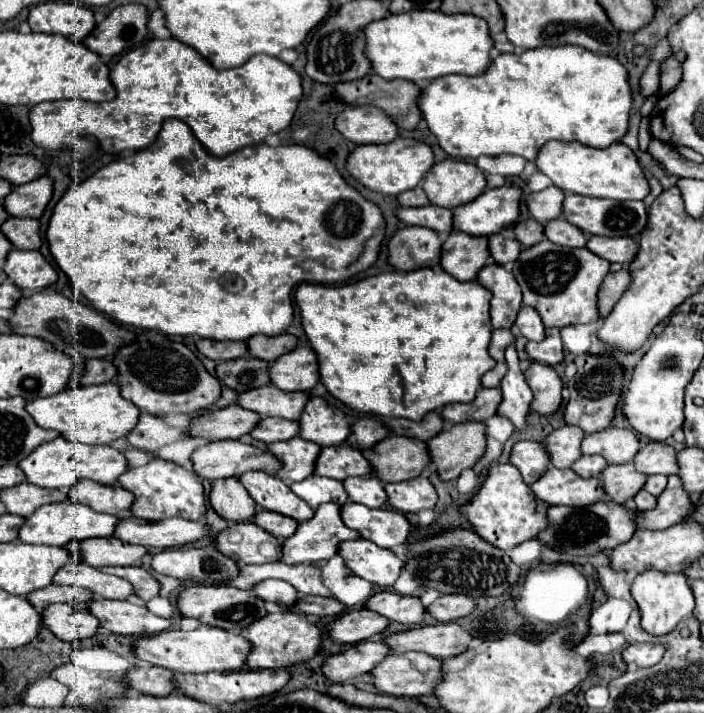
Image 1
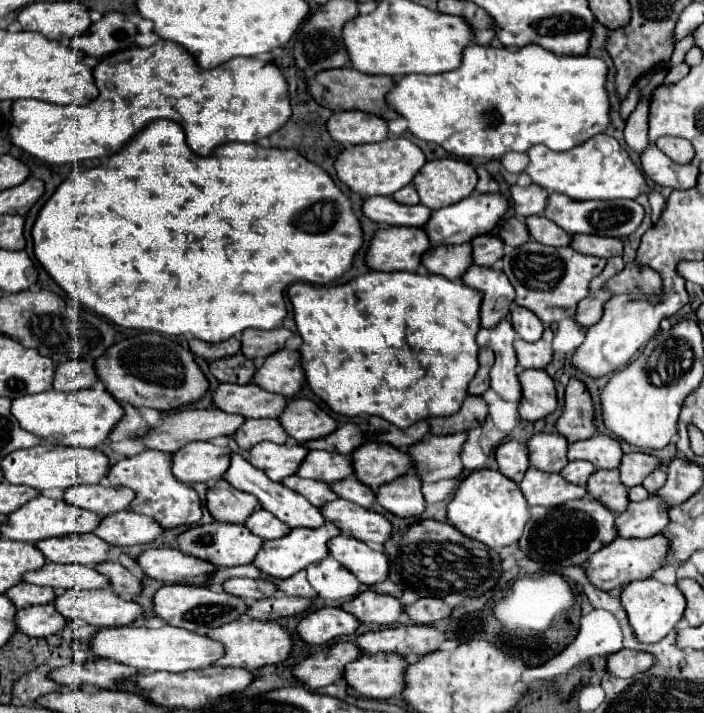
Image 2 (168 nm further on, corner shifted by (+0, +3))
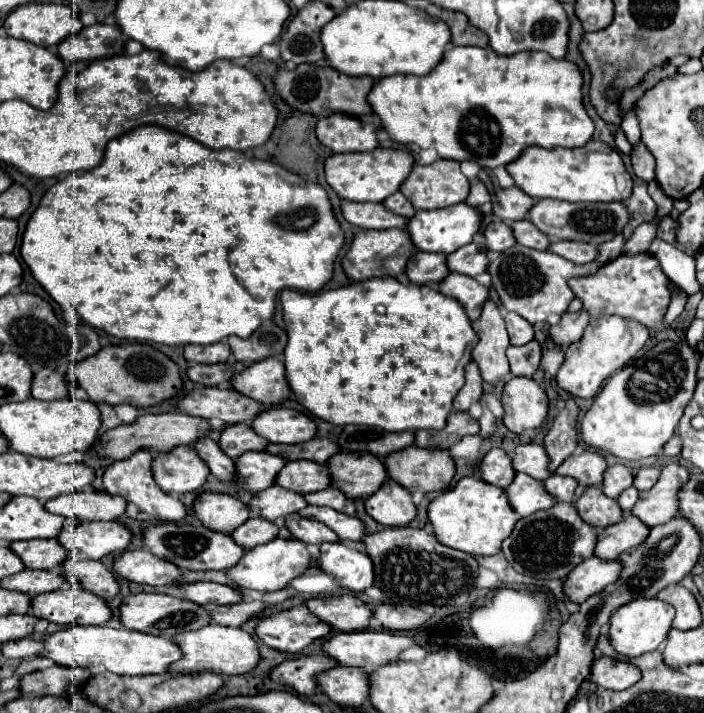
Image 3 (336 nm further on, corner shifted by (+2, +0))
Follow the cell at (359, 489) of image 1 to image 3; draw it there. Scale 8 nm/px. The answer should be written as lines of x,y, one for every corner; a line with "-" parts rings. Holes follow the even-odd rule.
324,489
324,491
316,491
316,493
308,493
304,495
304,499
310,503
310,505
324,505
324,507
332,507
340,513
346,513
346,515
354,515
354,501
346,499
338,489

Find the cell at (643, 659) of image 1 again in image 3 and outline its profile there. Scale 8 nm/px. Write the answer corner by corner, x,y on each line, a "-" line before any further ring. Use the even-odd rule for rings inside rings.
600,657
600,659
594,659
588,681
604,689
624,691
632,687
636,681
640,681
640,669
618,659

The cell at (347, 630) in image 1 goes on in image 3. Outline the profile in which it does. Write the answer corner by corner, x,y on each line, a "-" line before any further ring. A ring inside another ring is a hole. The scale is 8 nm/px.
304,605
272,613
256,625
260,641
284,653
300,653
306,645
326,637
330,631
330,625
318,621

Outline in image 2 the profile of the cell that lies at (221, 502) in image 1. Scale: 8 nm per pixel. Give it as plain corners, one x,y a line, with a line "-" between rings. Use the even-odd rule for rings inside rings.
220,478
216,486
208,488
206,492
206,508
218,522
234,522
234,524
240,524
240,520
246,522
246,518
256,510
256,506
258,500
254,496
236,490
224,478

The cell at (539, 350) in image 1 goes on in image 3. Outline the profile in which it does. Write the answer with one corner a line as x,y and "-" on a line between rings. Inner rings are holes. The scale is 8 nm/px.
530,341
522,347
508,347
506,355
510,361
512,375
532,377
540,365
540,345
536,341

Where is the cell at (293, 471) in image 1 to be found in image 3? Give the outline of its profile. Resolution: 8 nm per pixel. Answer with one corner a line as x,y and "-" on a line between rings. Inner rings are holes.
248,451
234,461
236,487
240,491
258,493
274,485
278,471
284,467
284,459
266,451

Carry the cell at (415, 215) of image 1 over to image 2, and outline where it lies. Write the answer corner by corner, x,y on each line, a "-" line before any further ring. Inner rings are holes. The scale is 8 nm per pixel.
372,196
364,202
362,210
374,222
384,222
392,226
418,226
418,228
422,228
432,214
432,210
422,204
402,206
394,202
390,196

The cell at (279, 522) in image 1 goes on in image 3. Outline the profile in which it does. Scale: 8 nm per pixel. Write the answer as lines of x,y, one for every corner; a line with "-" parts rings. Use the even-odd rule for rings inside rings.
250,517
246,523
242,523
234,533
232,539
236,545
240,545
242,549
252,549
256,545
268,543
272,539
278,537
278,527
270,521
264,521
260,517

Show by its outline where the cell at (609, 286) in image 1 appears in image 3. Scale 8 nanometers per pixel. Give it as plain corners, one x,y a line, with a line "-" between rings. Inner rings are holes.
578,311
578,313
564,313
562,321
554,327
550,327
548,335
550,339
560,345
560,347
568,347
576,341
580,341
586,325
588,325
590,317
586,311

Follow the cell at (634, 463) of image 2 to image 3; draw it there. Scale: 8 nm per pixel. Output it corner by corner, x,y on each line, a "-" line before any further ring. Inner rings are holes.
614,465
614,467
608,467
608,469
604,471
602,491
604,491
608,497
616,499
624,489
628,489
628,487
632,485
632,481
634,481
634,477
632,477
632,473
630,473
628,467
624,467
624,465

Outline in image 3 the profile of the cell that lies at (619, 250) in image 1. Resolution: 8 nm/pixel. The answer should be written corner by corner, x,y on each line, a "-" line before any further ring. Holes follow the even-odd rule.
552,241
548,251
572,261
572,263
590,263
596,257
596,245
578,243
578,241

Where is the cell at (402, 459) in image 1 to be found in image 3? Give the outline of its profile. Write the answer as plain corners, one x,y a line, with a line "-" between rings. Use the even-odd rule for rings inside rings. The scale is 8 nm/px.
338,451
328,459
328,471
332,477
330,487
340,489
348,499
366,499
380,489
386,481
384,463
372,453

